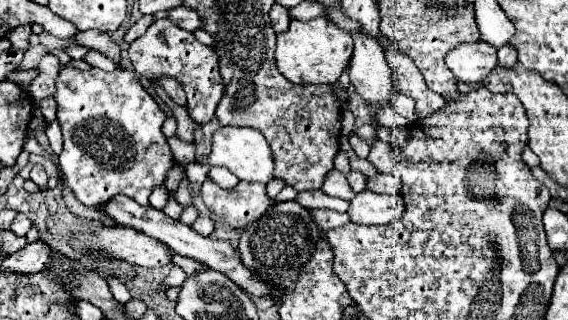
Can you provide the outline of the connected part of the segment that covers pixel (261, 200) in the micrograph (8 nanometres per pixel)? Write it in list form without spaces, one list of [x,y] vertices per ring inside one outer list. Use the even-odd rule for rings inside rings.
[[[206,180],[202,184],[202,194],[214,216],[226,222],[230,228],[244,228],[272,206],[272,200],[266,196],[266,184],[256,182],[240,182],[228,192],[216,186],[212,180]]]

